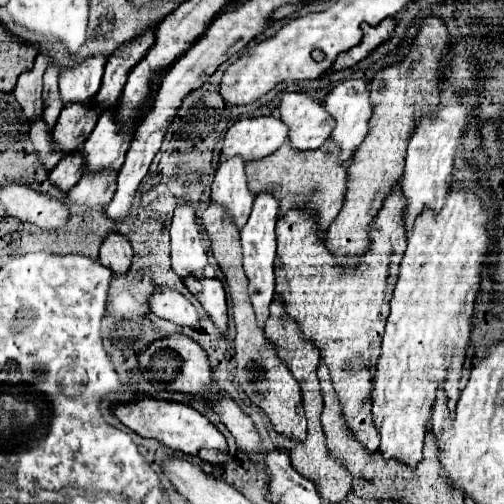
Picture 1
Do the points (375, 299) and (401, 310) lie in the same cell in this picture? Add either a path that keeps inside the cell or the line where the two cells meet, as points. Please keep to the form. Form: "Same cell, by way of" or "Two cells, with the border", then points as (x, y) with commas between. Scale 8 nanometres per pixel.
Two cells, with the border (372, 384), (376, 373), (376, 366), (381, 356), (385, 325), (390, 315), (390, 302), (398, 281), (399, 267), (407, 248), (406, 234)

